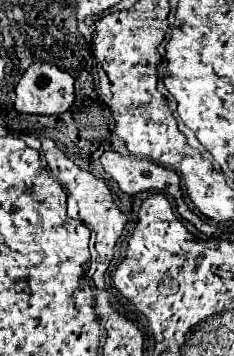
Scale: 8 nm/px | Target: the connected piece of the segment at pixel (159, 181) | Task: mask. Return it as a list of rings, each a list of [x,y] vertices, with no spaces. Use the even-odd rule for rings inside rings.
[[[105,152],[101,156],[101,164],[105,168],[105,172],[109,172],[113,176],[113,180],[119,184],[119,188],[125,192],[125,194],[139,194],[139,192],[145,192],[145,190],[165,190],[167,188],[167,194],[171,194],[175,200],[177,200],[177,210],[179,210],[179,216],[187,222],[191,222],[201,234],[215,234],[215,226],[209,226],[207,222],[203,222],[197,214],[193,214],[189,210],[189,206],[183,202],[183,196],[179,192],[179,176],[165,168],[165,166],[159,166],[147,158],[137,158],[137,156],[121,156],[119,152]]]

